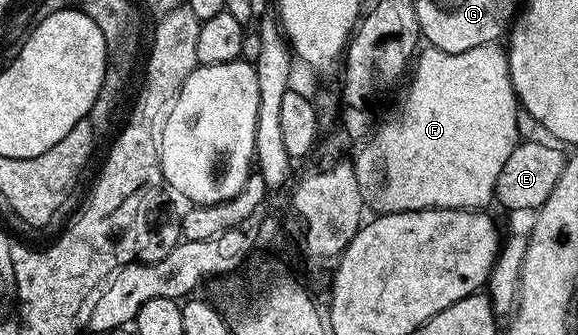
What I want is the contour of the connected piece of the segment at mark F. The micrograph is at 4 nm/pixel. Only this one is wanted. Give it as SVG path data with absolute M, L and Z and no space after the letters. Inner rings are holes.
M496 42L481 44L480 47L470 48L463 52L443 52L435 46L426 46L420 50L416 58L411 76L411 83L401 114L397 118L383 122L372 132L372 135L359 147L356 157L352 158L357 189L360 192L364 208L373 215L404 213L405 211L423 209L467 209L482 210L488 202L494 200L495 185L505 162L516 149L520 139L517 133L516 111L519 108L518 97L512 87L509 75L508 59L504 48ZM381 169L387 179L387 189L381 189Z

